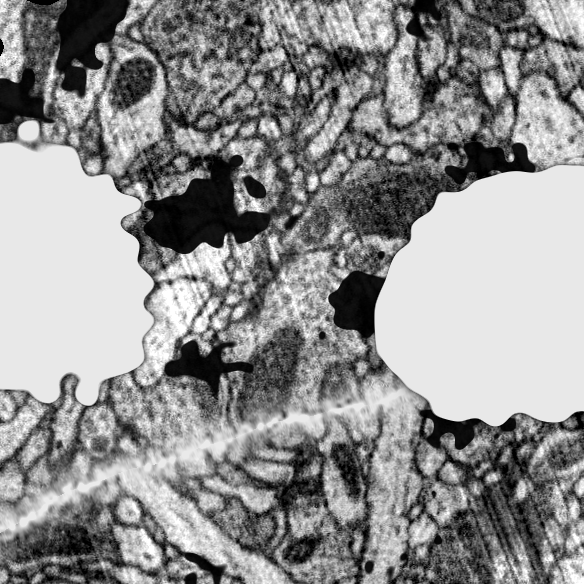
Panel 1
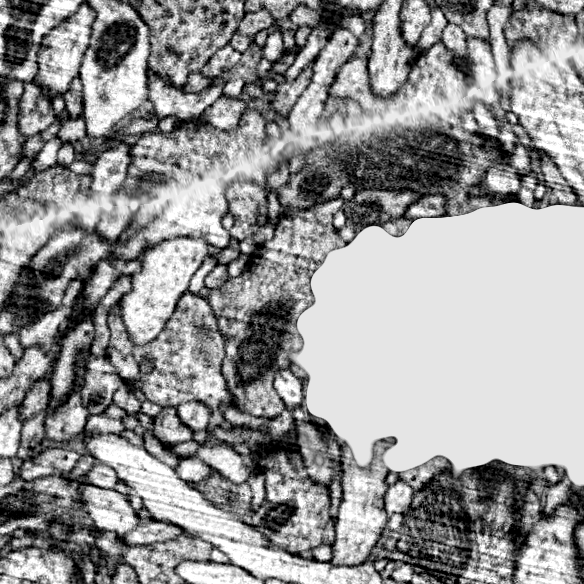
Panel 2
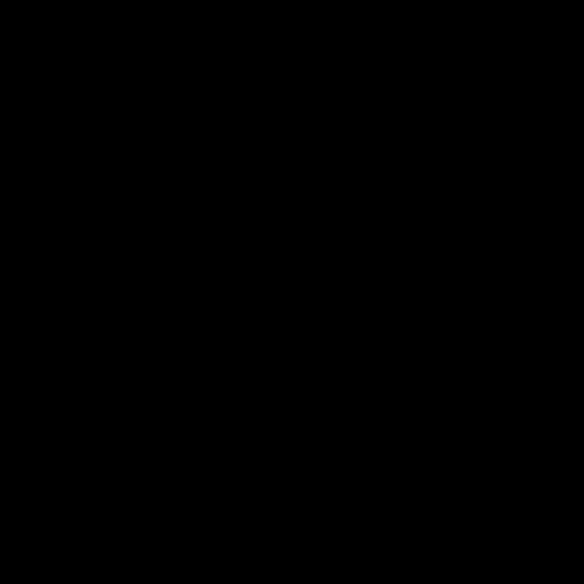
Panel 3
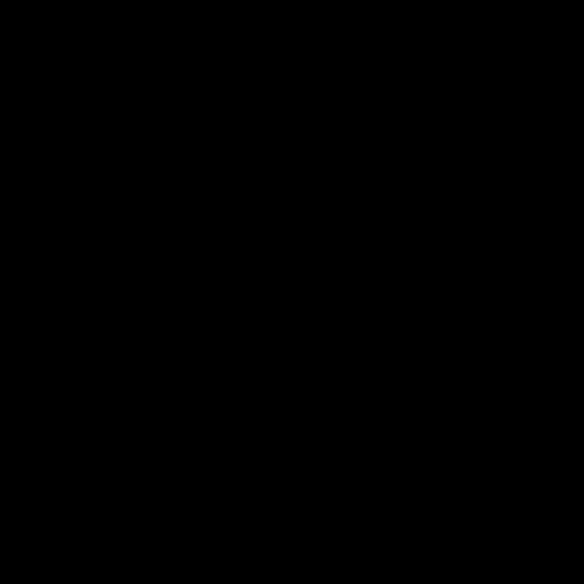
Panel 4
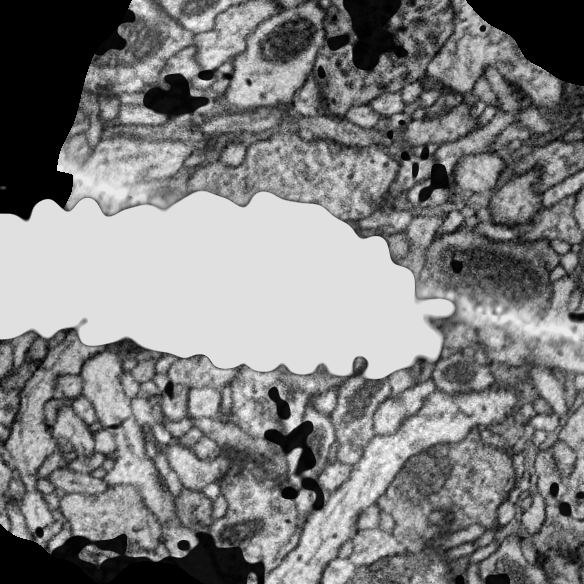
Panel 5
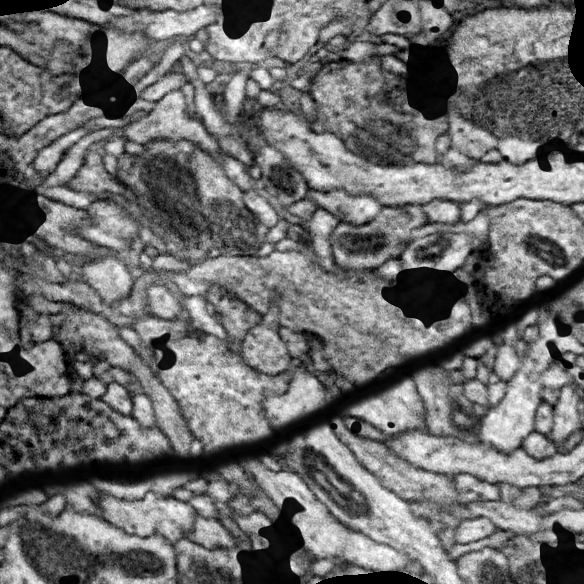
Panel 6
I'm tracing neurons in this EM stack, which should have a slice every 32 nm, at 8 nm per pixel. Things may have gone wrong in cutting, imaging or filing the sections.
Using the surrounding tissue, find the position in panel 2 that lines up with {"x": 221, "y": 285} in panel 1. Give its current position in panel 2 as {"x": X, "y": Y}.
{"x": 220, "y": 242}

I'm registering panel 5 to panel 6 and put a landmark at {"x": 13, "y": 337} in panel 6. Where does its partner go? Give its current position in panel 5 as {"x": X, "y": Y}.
{"x": 497, "y": 61}

